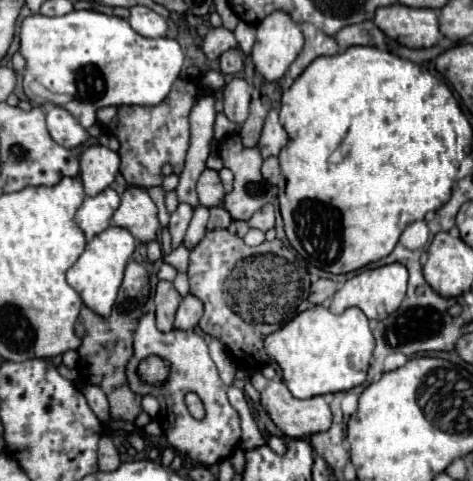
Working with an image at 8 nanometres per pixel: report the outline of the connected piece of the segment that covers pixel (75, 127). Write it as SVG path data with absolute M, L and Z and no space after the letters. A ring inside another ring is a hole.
M52 106L46 112L46 122L48 122L48 132L54 142L58 142L64 148L74 148L84 144L90 134L82 124L62 106Z

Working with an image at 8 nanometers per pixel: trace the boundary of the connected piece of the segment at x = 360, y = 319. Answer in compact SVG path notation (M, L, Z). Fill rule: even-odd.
M314 306L310 310L300 312L280 330L270 334L264 340L264 350L269 358L282 368L282 380L288 386L288 390L296 398L312 398L318 394L344 392L344 390L352 390L360 386L366 380L366 370L368 370L368 364L374 352L374 336L368 326L368 318L364 316L362 310L348 308L344 314L336 316L324 306Z

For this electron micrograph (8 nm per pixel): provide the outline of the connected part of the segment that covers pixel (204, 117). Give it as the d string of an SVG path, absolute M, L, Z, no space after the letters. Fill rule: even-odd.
M206 92L202 96L190 114L190 150L186 156L186 166L180 174L180 184L176 188L178 202L186 202L192 208L198 206L198 196L196 196L196 182L202 170L206 168L206 158L210 156L210 146L214 140L214 120L216 120L216 110L214 110L214 96Z

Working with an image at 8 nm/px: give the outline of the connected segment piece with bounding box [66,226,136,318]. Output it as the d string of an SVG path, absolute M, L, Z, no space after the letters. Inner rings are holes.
M110 226L108 230L104 230L102 234L92 238L86 244L86 250L82 252L82 256L76 260L76 264L68 268L68 272L66 272L68 284L80 294L82 302L94 314L98 314L102 318L110 316L118 288L122 284L124 268L128 264L128 258L134 252L134 246L136 246L136 240L132 238L132 234L128 234L128 230L118 228L118 226Z

